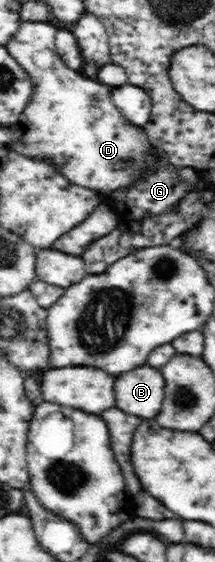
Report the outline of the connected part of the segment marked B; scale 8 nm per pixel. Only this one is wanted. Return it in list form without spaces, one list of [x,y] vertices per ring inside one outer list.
[[[147,364],[121,374],[119,384],[115,384],[116,407],[141,419],[155,419],[159,415],[164,395],[161,370]]]

